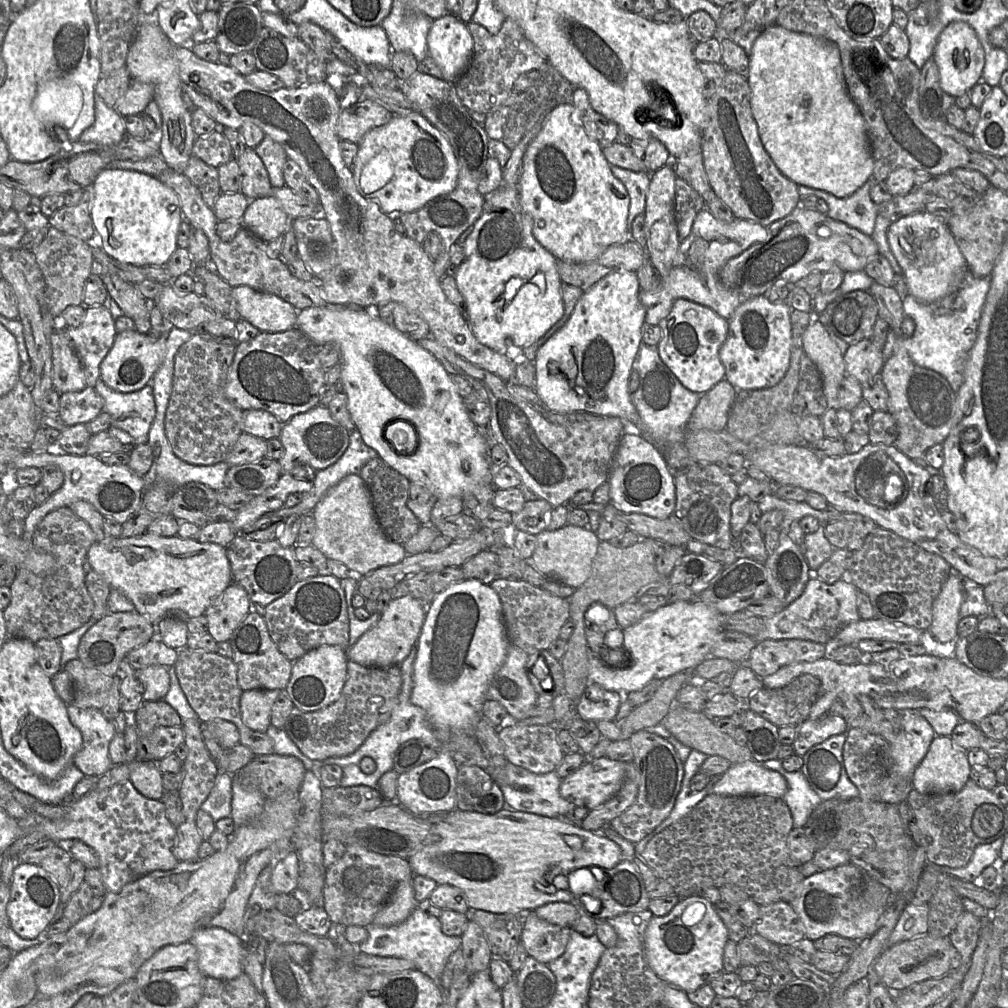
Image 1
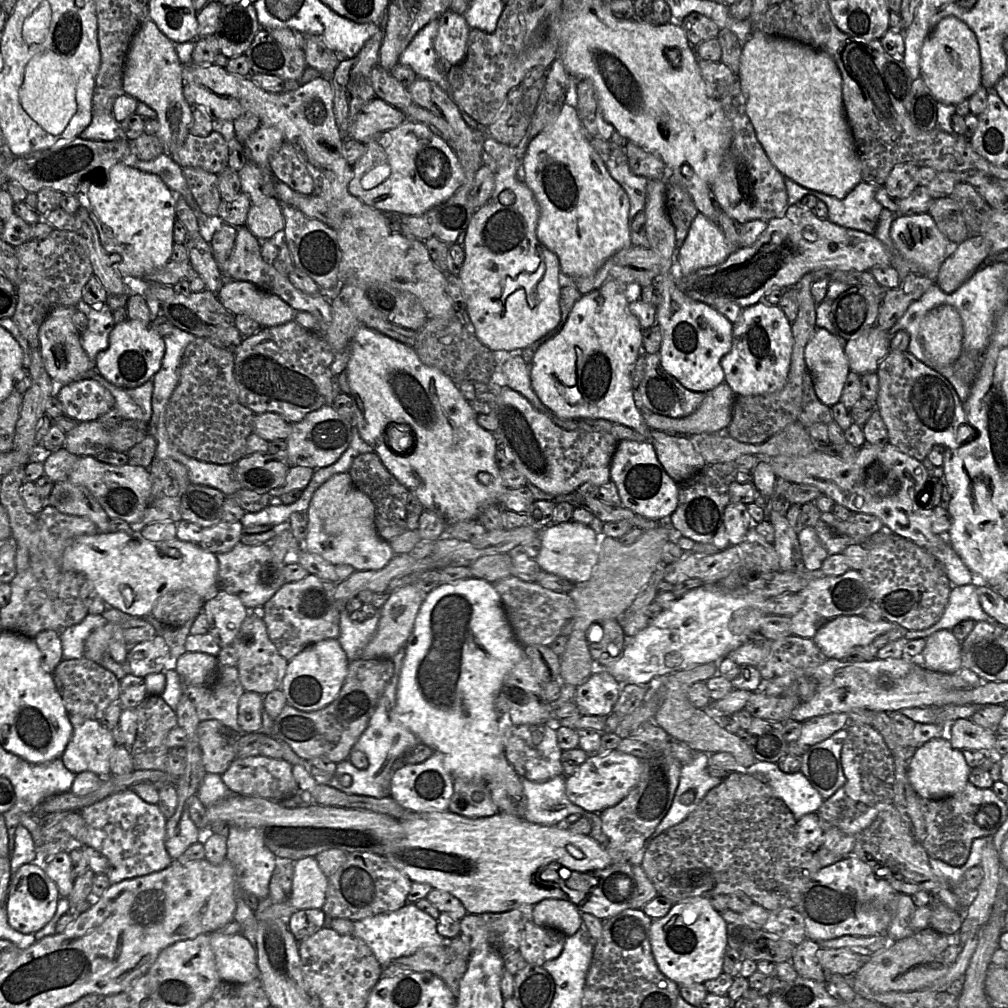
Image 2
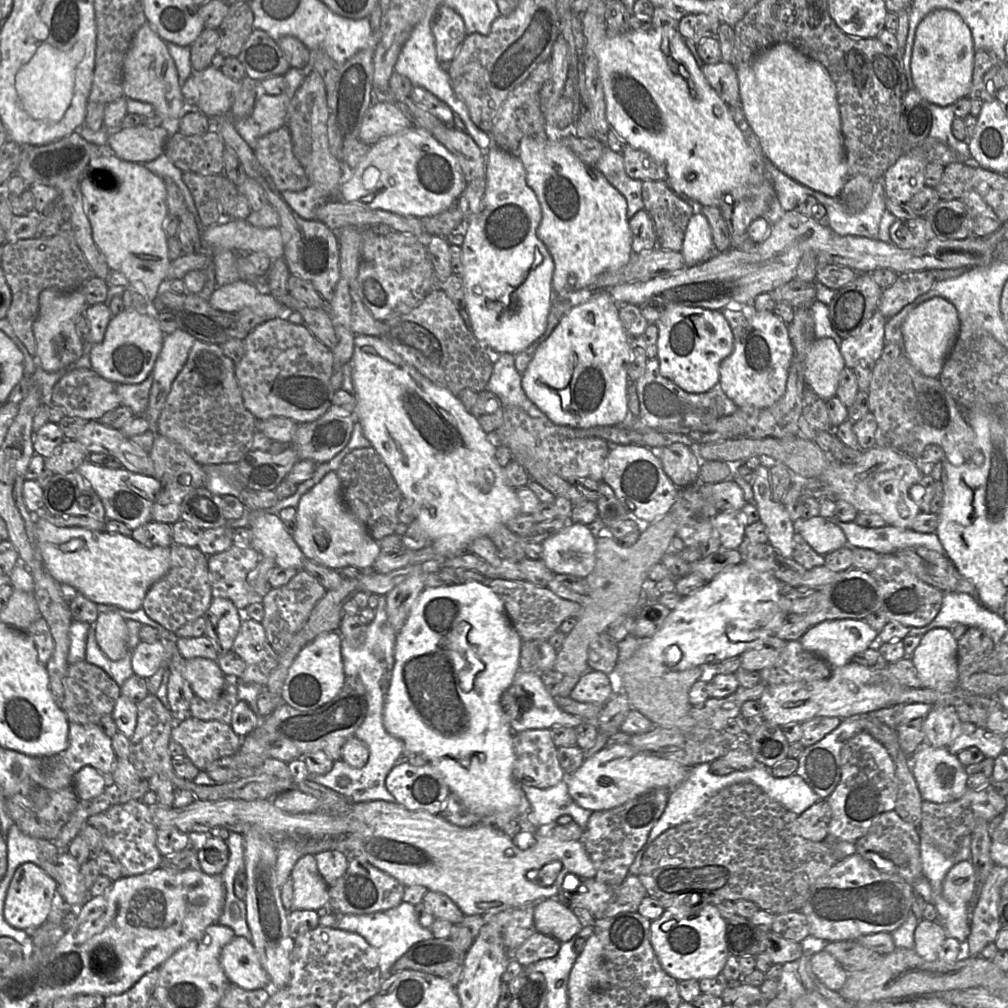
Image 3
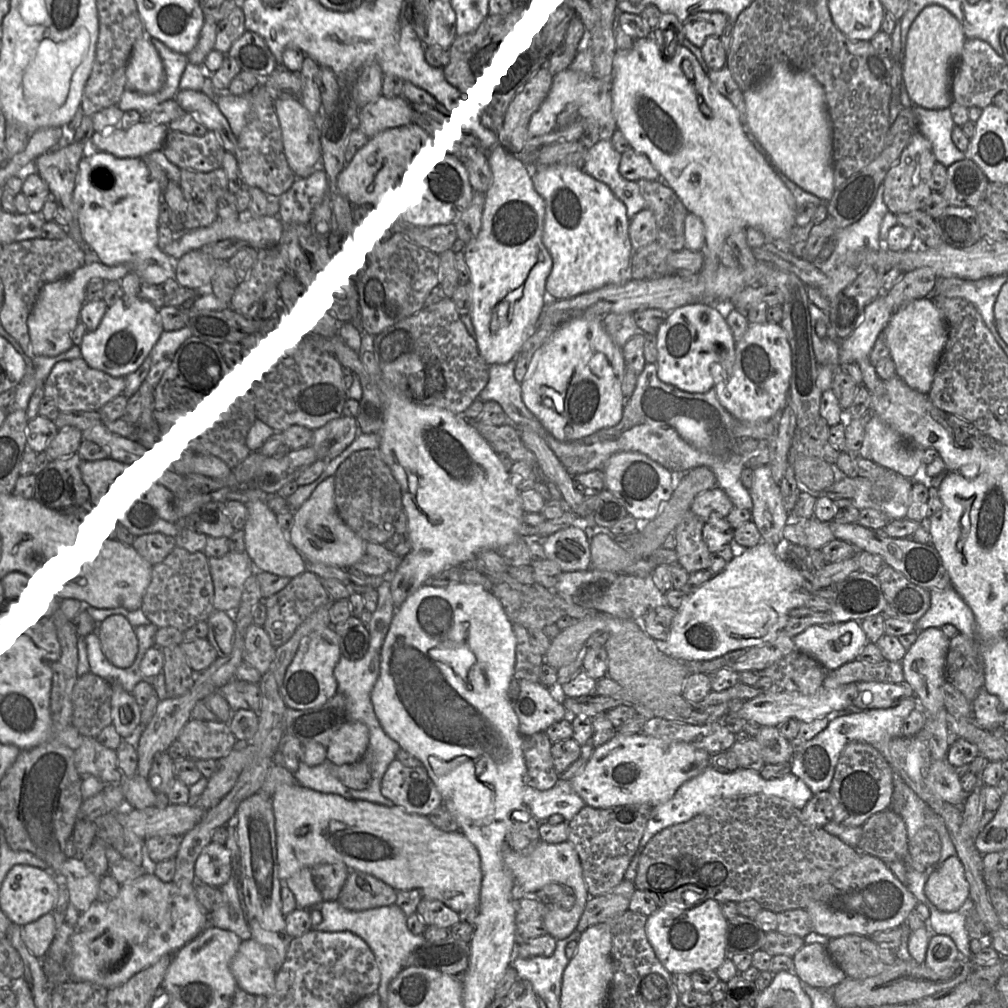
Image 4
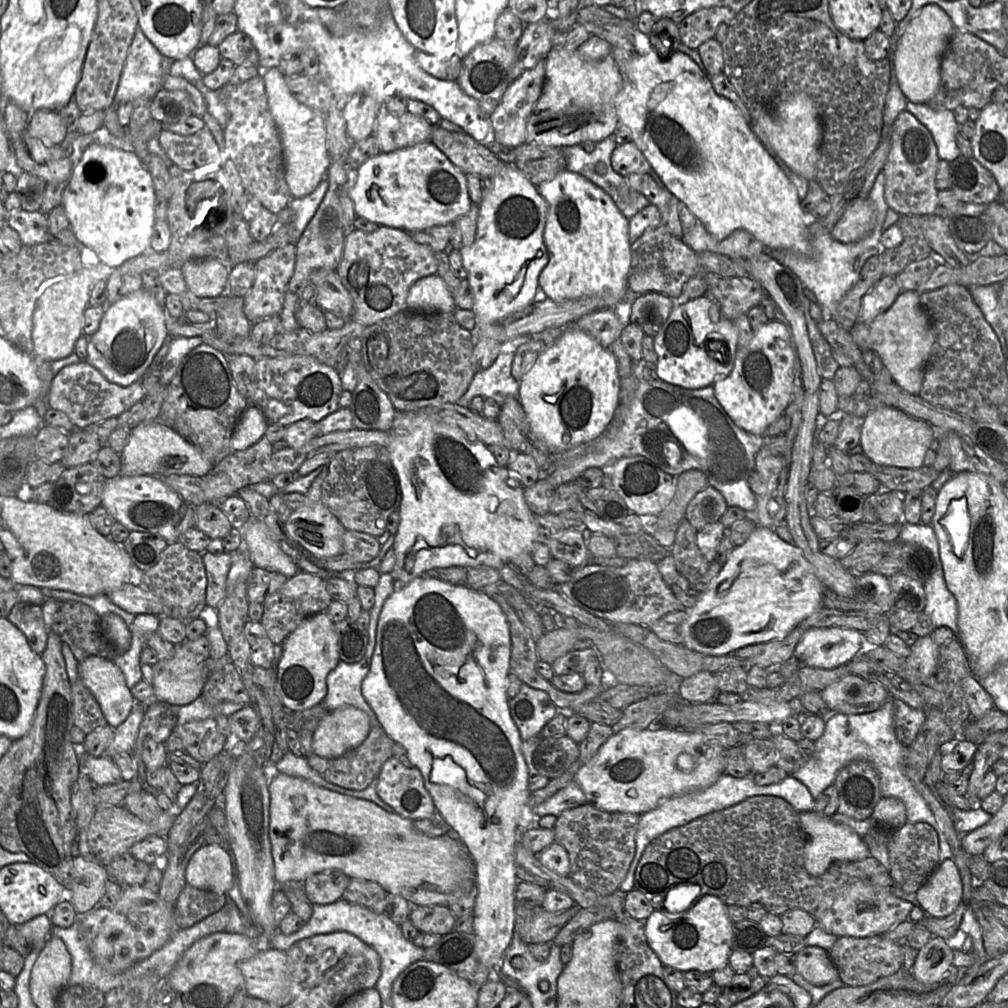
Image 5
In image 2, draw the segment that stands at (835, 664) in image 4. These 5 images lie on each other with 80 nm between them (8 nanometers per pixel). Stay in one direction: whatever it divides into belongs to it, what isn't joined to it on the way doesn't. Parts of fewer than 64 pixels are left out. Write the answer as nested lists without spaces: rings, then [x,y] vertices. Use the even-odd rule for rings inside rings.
[[[840,616],[824,624],[813,641],[829,658],[843,660],[856,646],[871,646],[872,642],[889,630],[900,627],[886,619],[872,622],[861,616]]]

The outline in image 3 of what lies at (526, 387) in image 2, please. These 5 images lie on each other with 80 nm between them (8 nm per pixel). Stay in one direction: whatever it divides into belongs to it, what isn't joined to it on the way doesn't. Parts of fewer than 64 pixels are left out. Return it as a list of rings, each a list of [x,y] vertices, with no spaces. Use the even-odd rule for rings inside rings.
[[[504,353],[495,356],[492,375],[486,386],[486,390],[498,396],[503,406],[517,406],[523,409],[529,416],[541,421],[551,433],[554,433],[549,427],[552,426],[550,419],[526,396],[522,388],[522,374],[515,367],[515,355]]]

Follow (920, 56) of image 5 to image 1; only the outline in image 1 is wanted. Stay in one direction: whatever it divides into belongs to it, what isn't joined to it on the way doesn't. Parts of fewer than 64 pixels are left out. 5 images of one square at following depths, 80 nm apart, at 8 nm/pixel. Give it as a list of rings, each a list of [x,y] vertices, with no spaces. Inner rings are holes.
[[[951,22],[941,32],[933,58],[940,74],[940,87],[943,92],[954,97],[960,96],[978,84],[982,79],[985,53],[974,29],[964,22]]]

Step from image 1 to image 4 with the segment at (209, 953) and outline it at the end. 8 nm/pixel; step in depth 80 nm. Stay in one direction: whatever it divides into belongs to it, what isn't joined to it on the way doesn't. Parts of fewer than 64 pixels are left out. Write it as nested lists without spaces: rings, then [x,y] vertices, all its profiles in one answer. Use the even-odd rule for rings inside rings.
[[[253,939],[242,940],[231,962],[238,989],[253,995],[270,996],[277,972],[269,964],[265,948]]]

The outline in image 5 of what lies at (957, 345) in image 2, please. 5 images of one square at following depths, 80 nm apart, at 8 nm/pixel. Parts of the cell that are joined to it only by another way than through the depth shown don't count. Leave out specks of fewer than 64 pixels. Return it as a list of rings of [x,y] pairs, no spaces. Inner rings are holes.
[[[900,292],[888,310],[868,324],[856,323],[850,330],[850,334],[861,350],[872,350],[879,355],[898,387],[907,393],[919,395],[924,378],[924,367],[936,335],[920,303],[918,292]]]

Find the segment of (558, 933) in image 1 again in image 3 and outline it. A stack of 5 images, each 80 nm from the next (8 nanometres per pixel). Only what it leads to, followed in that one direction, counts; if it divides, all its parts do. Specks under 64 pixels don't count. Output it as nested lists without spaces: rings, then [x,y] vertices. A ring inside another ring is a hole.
[[[536,932],[518,947],[512,956],[523,967],[526,967],[539,960],[556,956],[560,945],[561,942],[555,938]]]

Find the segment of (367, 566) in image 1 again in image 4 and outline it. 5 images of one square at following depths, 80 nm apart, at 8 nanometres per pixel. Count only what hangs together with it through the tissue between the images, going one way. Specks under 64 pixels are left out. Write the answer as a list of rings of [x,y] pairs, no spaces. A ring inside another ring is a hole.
[[[322,472],[310,496],[293,511],[289,538],[294,547],[308,561],[339,568],[353,567],[365,554],[366,541],[357,535],[341,518],[335,506],[335,478]]]

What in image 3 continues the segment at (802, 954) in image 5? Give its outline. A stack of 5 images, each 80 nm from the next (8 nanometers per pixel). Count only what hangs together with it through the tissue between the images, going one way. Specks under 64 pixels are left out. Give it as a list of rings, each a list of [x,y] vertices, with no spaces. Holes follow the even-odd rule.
[[[826,950],[817,951],[810,956],[811,968],[818,979],[829,989],[839,993],[849,973]]]

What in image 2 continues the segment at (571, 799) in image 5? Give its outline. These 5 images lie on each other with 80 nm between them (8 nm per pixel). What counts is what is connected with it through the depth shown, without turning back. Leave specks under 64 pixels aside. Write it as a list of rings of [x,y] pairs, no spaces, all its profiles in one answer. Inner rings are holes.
[[[559,775],[545,782],[533,782],[520,777],[526,797],[524,818],[532,823],[554,826],[570,814],[591,815],[573,804],[566,795],[565,776]]]

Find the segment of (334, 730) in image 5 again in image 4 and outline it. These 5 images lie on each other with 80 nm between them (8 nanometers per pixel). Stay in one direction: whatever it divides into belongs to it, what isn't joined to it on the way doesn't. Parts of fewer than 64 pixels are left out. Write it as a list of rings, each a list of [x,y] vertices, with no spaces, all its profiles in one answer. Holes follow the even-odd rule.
[[[359,721],[348,722],[331,738],[326,756],[336,765],[350,764],[360,760],[369,744],[369,730]]]

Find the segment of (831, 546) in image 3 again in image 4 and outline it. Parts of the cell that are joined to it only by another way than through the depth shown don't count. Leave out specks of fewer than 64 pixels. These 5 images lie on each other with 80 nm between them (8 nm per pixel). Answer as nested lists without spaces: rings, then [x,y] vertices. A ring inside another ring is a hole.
[[[815,517],[808,519],[791,518],[783,529],[784,542],[798,544],[807,549],[819,549],[834,540],[829,522],[822,522]]]

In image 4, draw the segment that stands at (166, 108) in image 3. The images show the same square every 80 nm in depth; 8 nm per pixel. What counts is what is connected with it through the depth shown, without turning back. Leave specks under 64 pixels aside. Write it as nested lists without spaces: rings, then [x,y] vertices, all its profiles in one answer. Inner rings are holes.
[[[148,36],[135,42],[127,61],[125,76],[126,89],[142,94],[154,94],[164,85],[163,63]]]

